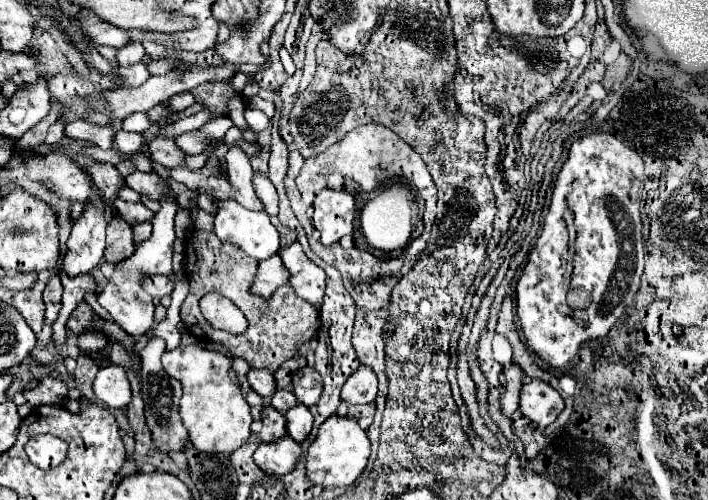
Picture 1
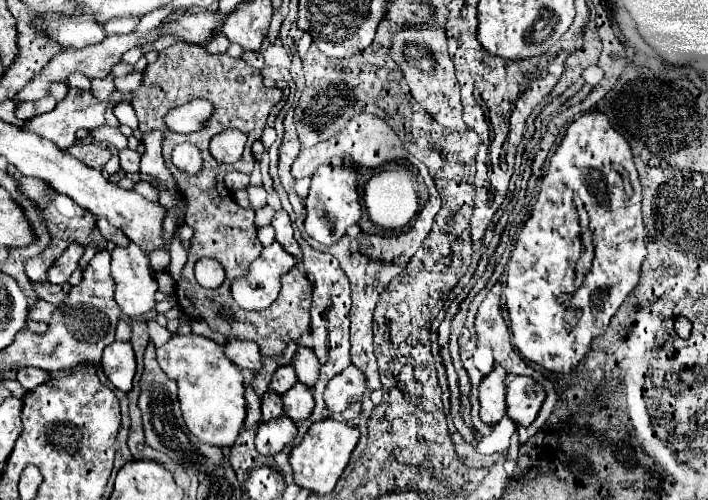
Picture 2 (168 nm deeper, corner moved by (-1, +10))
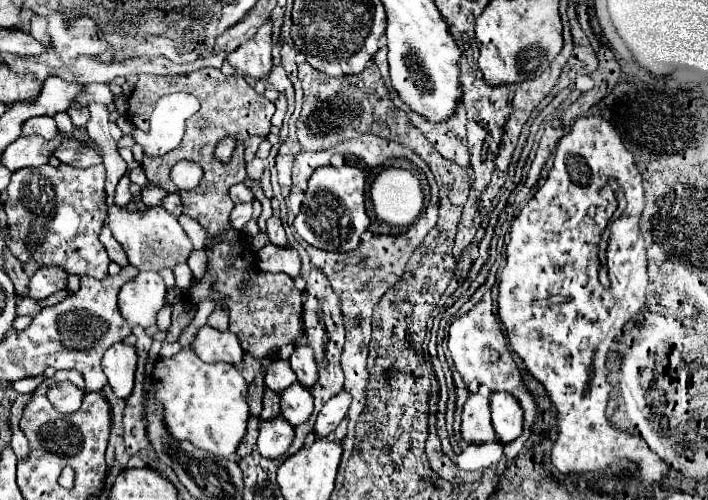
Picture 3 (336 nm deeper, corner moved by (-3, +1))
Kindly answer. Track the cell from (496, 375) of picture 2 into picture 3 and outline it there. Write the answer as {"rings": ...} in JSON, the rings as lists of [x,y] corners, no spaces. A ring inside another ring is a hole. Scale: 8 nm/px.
{"rings":[[[487,393],[469,395],[463,407],[461,437],[469,443],[487,443],[497,437],[491,423],[491,405]]]}

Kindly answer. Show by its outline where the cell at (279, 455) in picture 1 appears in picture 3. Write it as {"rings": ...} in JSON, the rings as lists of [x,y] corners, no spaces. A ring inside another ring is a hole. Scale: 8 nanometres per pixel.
{"rings":[[[281,415],[275,419],[269,419],[269,421],[261,421],[257,449],[267,459],[281,457],[289,449],[293,435],[295,435],[293,427]]]}

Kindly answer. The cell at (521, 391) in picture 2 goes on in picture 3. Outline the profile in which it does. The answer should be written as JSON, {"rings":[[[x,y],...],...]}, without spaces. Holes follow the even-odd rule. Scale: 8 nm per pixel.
{"rings":[[[509,393],[491,395],[491,417],[497,439],[501,443],[511,443],[523,433],[523,409],[519,401]]]}

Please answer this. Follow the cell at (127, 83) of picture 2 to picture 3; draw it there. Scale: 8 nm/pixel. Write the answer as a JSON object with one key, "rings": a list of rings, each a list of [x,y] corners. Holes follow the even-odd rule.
{"rings":[[[91,83],[87,85],[87,91],[83,95],[77,95],[75,101],[83,103],[83,105],[89,105],[91,101],[97,101],[97,103],[105,103],[105,105],[111,105],[115,101],[115,95],[111,93],[109,85],[101,85],[101,83]]]}

